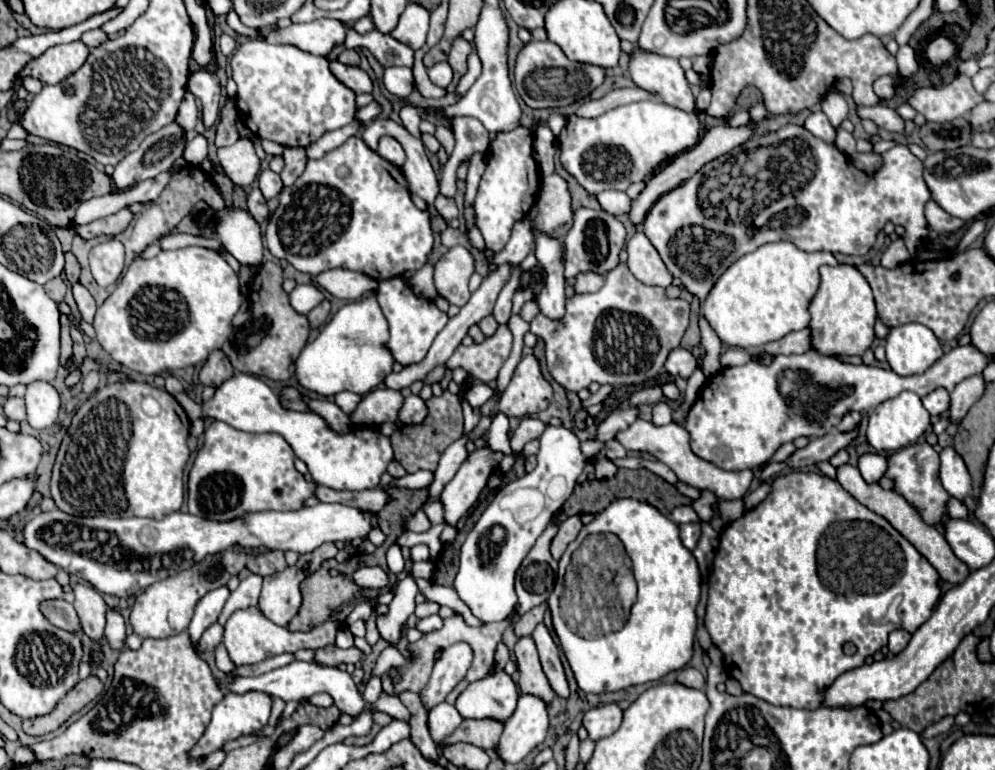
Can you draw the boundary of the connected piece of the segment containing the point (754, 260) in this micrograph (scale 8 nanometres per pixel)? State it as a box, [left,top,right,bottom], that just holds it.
[702,242,838,348]

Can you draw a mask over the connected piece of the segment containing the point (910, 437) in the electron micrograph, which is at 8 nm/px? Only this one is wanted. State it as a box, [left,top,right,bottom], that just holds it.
[866,392,930,452]

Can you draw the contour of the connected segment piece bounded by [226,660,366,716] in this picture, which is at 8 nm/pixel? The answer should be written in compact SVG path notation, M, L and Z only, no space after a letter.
M294 660L288 666L282 666L278 670L272 670L268 674L262 676L254 676L254 678L234 678L230 684L226 684L226 690L230 692L250 692L250 690L258 690L258 692L266 692L270 696L278 696L282 700L304 700L310 698L318 692L326 692L332 696L334 706L348 716L358 716L364 710L364 698L362 692L358 690L356 682L352 680L352 676L346 670L340 670L336 666L320 666L320 662L312 660L312 662L302 662L302 660Z

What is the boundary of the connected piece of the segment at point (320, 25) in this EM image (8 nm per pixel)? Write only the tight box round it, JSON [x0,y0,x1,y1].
[266,18,346,56]

